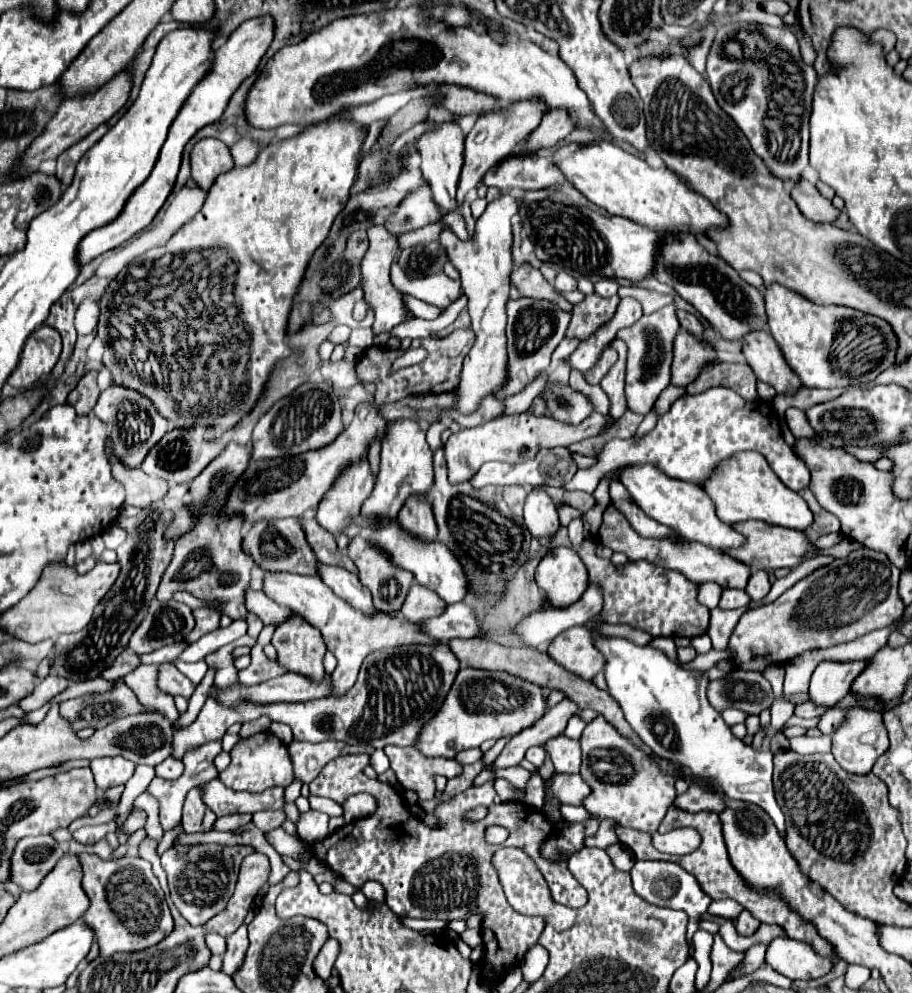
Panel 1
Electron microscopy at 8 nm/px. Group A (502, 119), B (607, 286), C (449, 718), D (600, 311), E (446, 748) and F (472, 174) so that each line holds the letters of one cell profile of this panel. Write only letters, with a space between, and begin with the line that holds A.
A F
B
C E
D

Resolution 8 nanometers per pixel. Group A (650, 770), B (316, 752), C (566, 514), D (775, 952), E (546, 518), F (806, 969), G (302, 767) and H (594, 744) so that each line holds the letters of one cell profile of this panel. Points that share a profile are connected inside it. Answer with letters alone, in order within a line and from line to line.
A H
B G
C
D F
E

